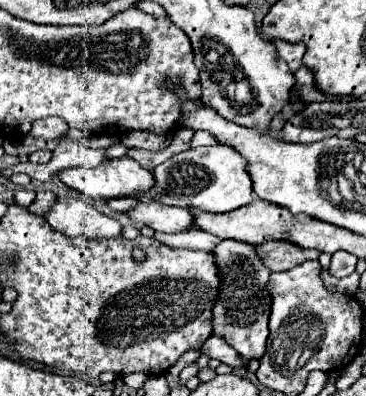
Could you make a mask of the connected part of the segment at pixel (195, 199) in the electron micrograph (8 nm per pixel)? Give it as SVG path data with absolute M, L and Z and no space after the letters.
M201 146L191 148L187 152L175 154L167 162L155 166L153 170L155 184L137 194L135 198L143 204L149 202L161 202L167 206L183 206L183 208L199 208L205 212L229 212L235 208L241 208L243 204L249 204L255 198L247 164L239 154L235 154L229 146Z

